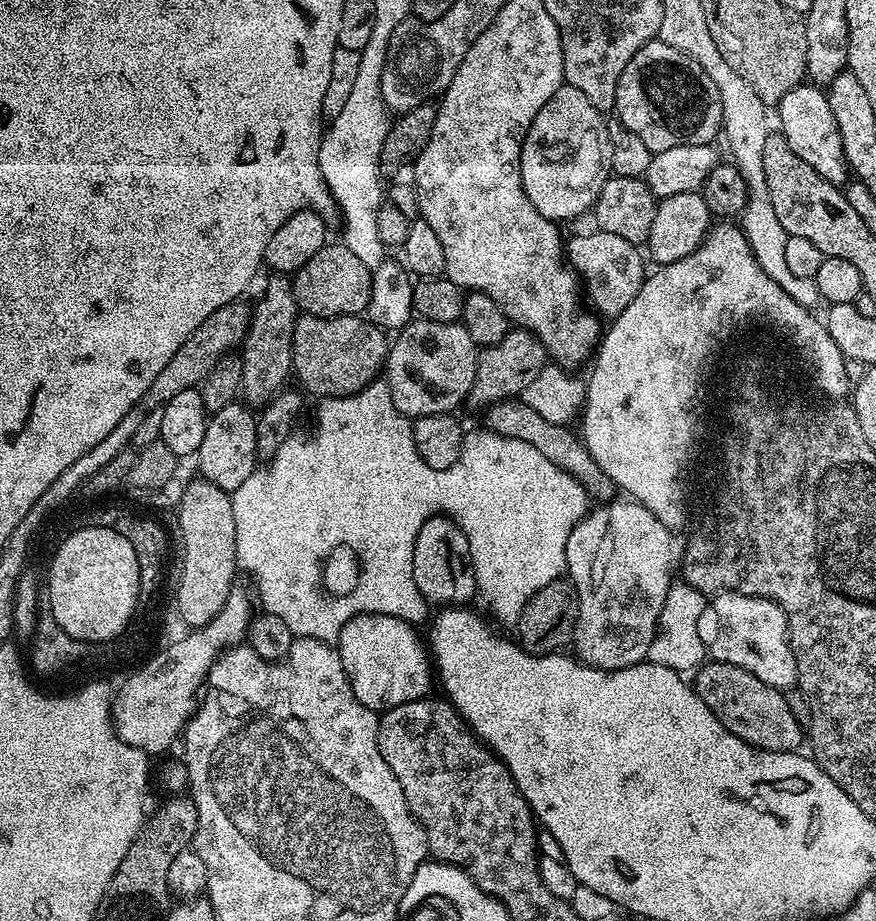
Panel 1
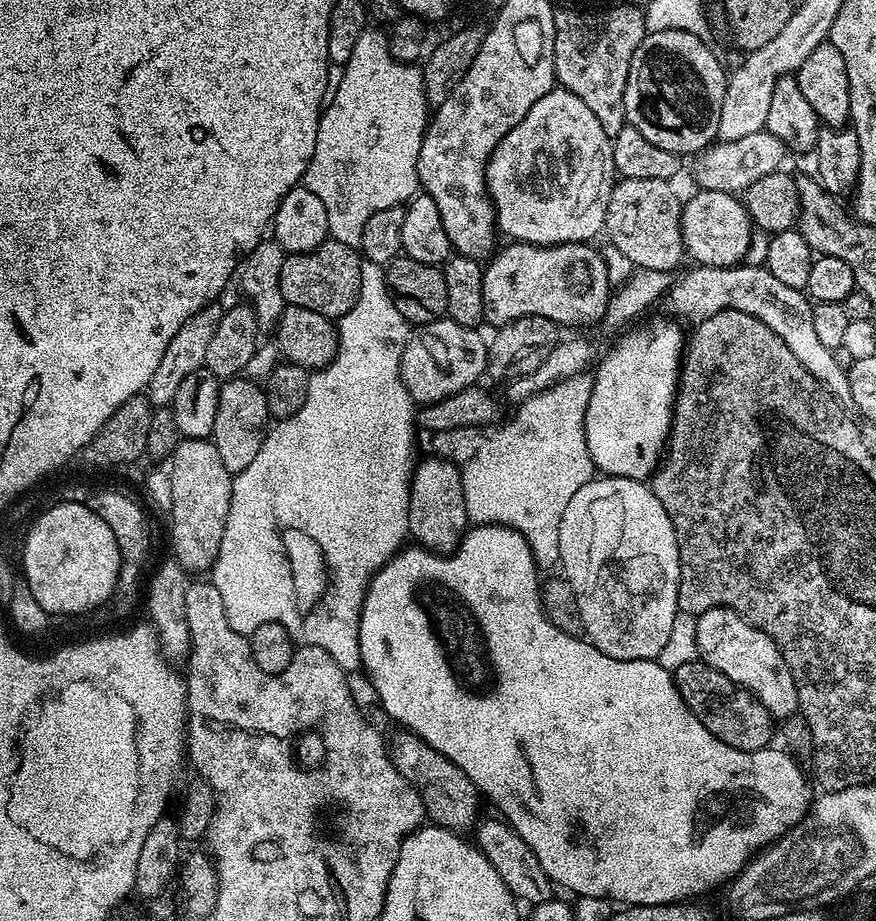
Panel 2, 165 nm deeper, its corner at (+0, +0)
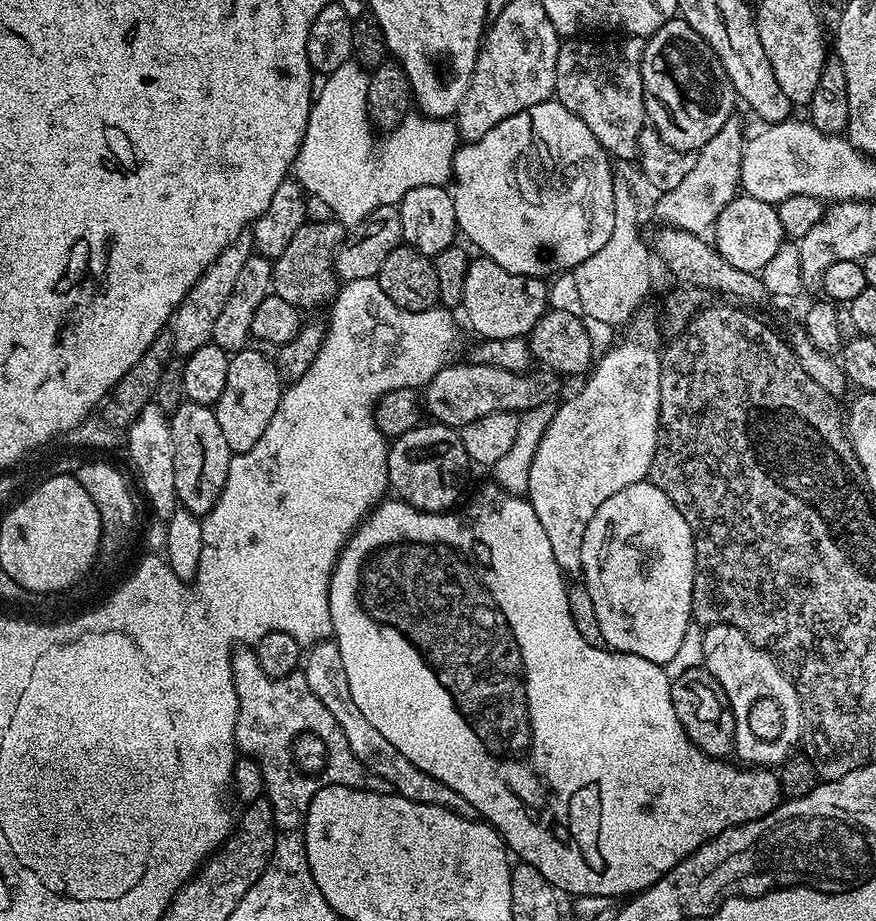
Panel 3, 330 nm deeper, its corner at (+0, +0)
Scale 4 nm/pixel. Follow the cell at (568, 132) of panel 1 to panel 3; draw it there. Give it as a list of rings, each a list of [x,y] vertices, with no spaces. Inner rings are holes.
[[[553,98],[543,100],[494,126],[494,130],[486,130],[482,138],[471,142],[464,142],[456,149],[456,157],[452,163],[452,174],[454,185],[451,189],[452,201],[454,202],[454,214],[456,215],[456,227],[469,240],[467,243],[473,249],[481,248],[479,251],[485,256],[489,256],[502,270],[510,274],[522,274],[523,276],[539,276],[541,278],[552,278],[561,272],[566,272],[571,268],[590,258],[592,254],[602,250],[602,246],[609,241],[614,227],[614,186],[612,180],[614,170],[612,170],[613,161],[610,159],[604,147],[590,134],[590,126],[578,118],[578,114],[570,114],[566,106],[562,106],[560,101]]]

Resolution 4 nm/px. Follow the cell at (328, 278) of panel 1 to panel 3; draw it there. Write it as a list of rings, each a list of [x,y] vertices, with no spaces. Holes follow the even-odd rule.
[[[333,218],[326,222],[308,220],[290,238],[286,250],[276,259],[272,266],[272,291],[277,296],[286,298],[294,307],[301,310],[320,308],[329,303],[338,291],[336,275],[336,255],[344,245],[345,225]]]

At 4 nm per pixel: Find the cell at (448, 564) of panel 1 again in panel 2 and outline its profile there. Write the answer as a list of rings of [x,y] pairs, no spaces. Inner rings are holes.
[[[428,454],[428,457],[422,460],[412,470],[408,536],[416,539],[413,541],[429,552],[451,554],[460,545],[460,539],[470,527],[464,497],[464,473],[461,465],[435,454]]]

